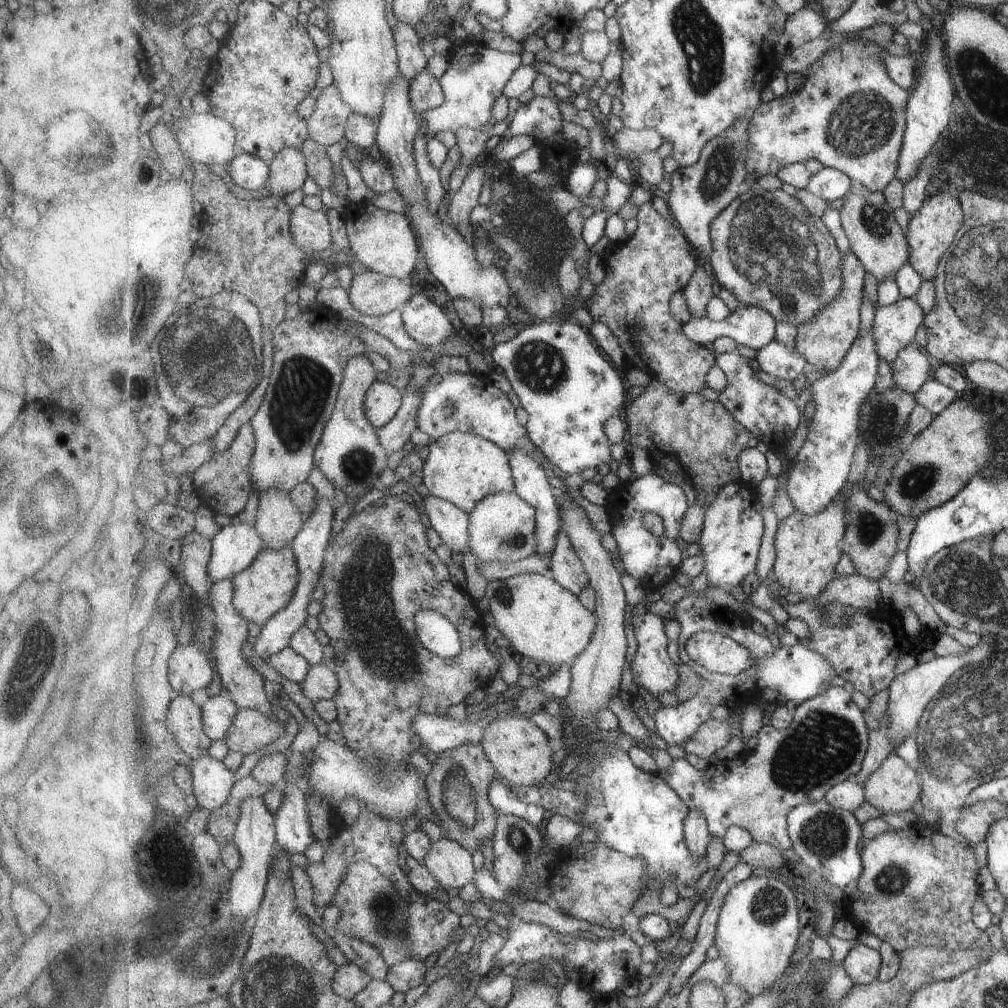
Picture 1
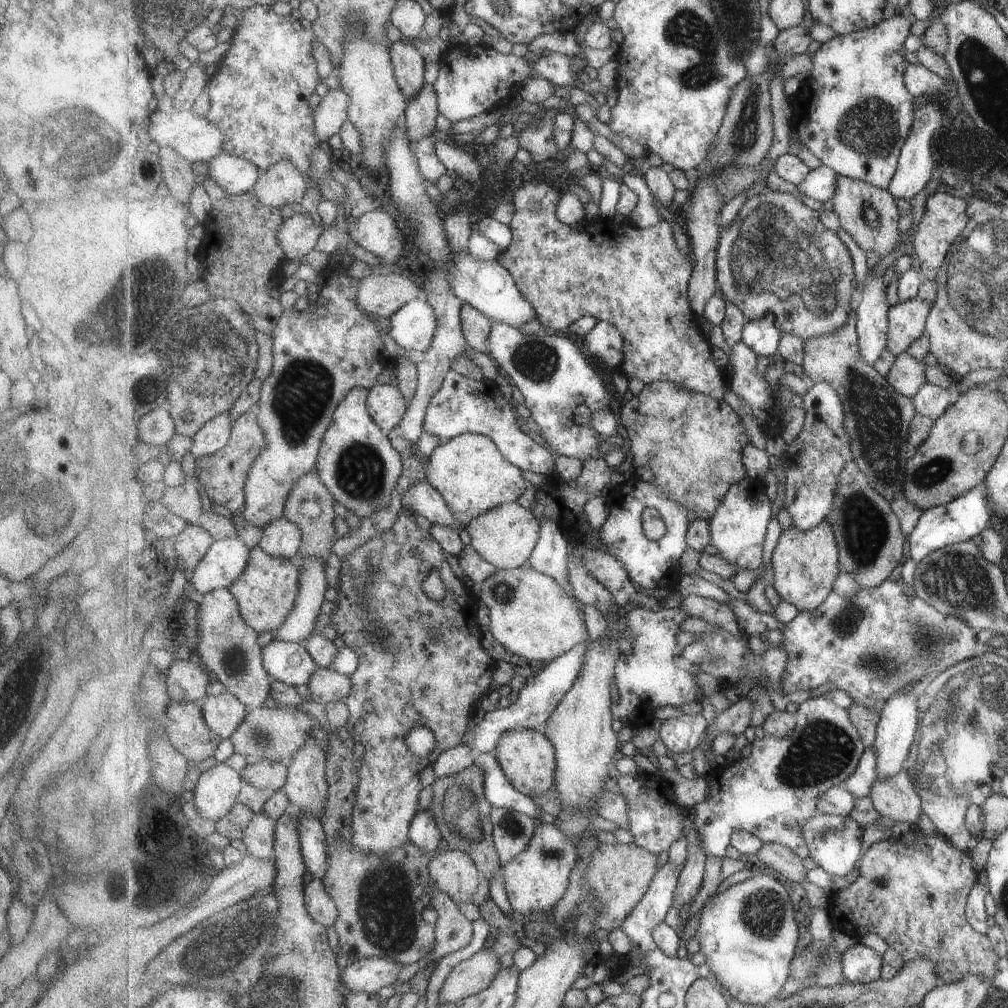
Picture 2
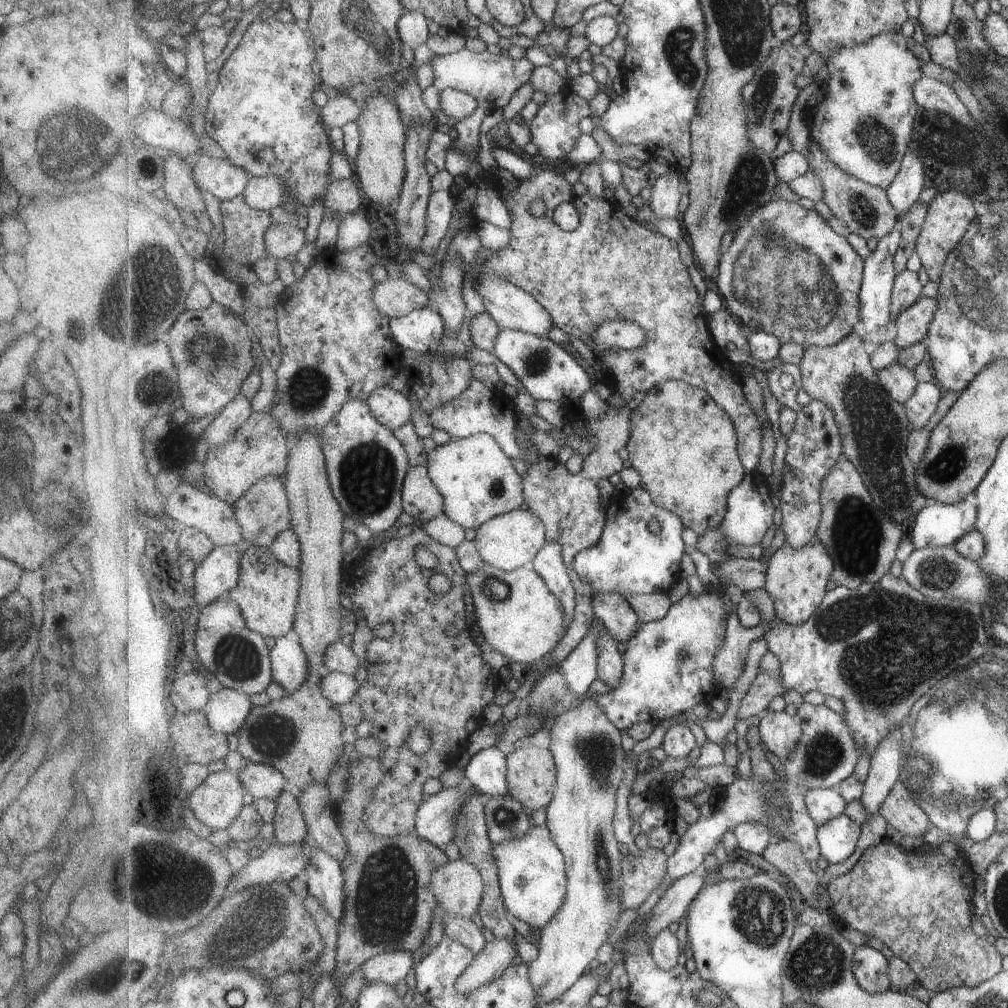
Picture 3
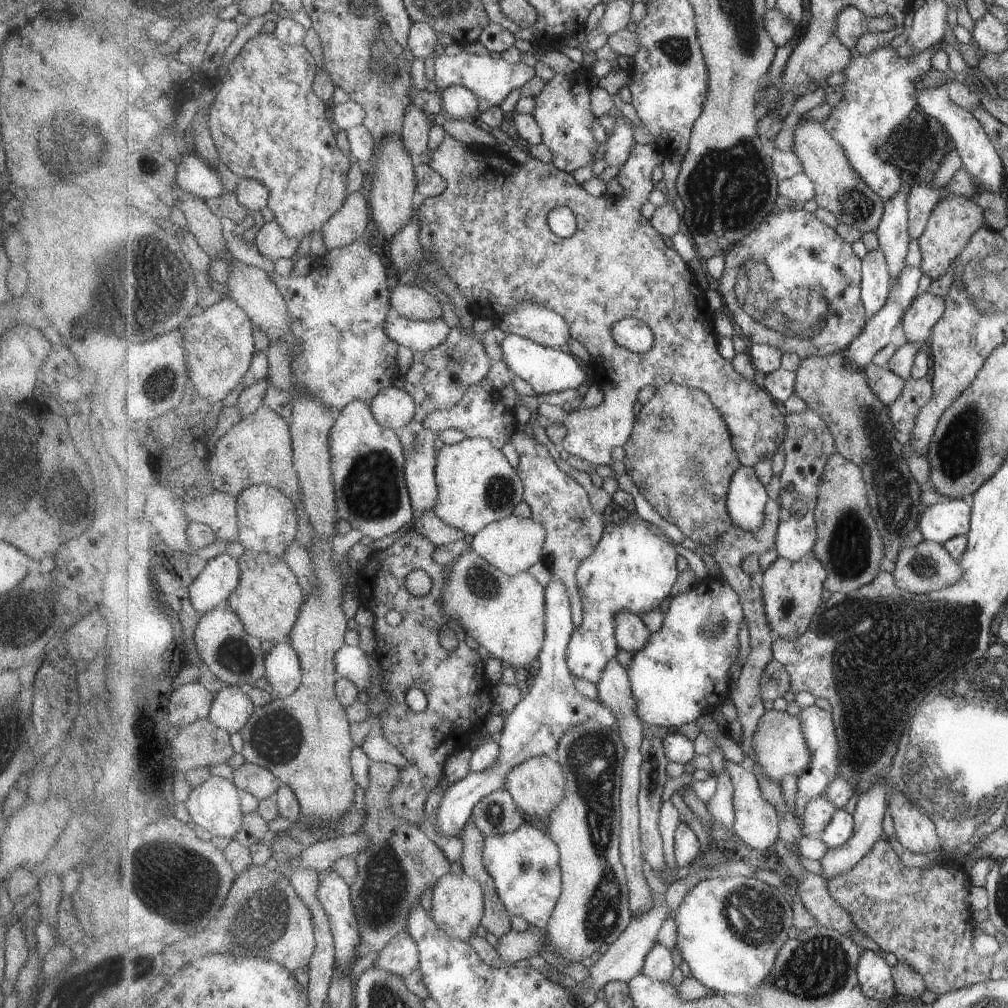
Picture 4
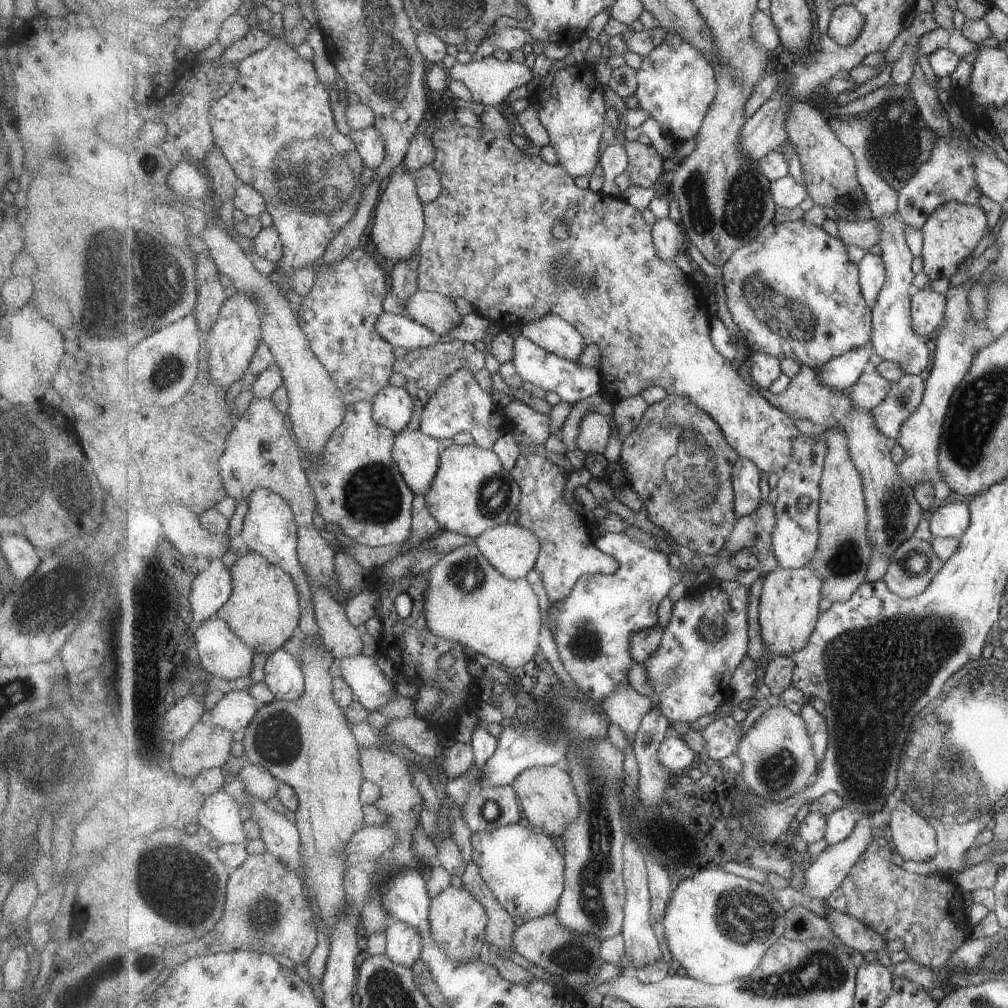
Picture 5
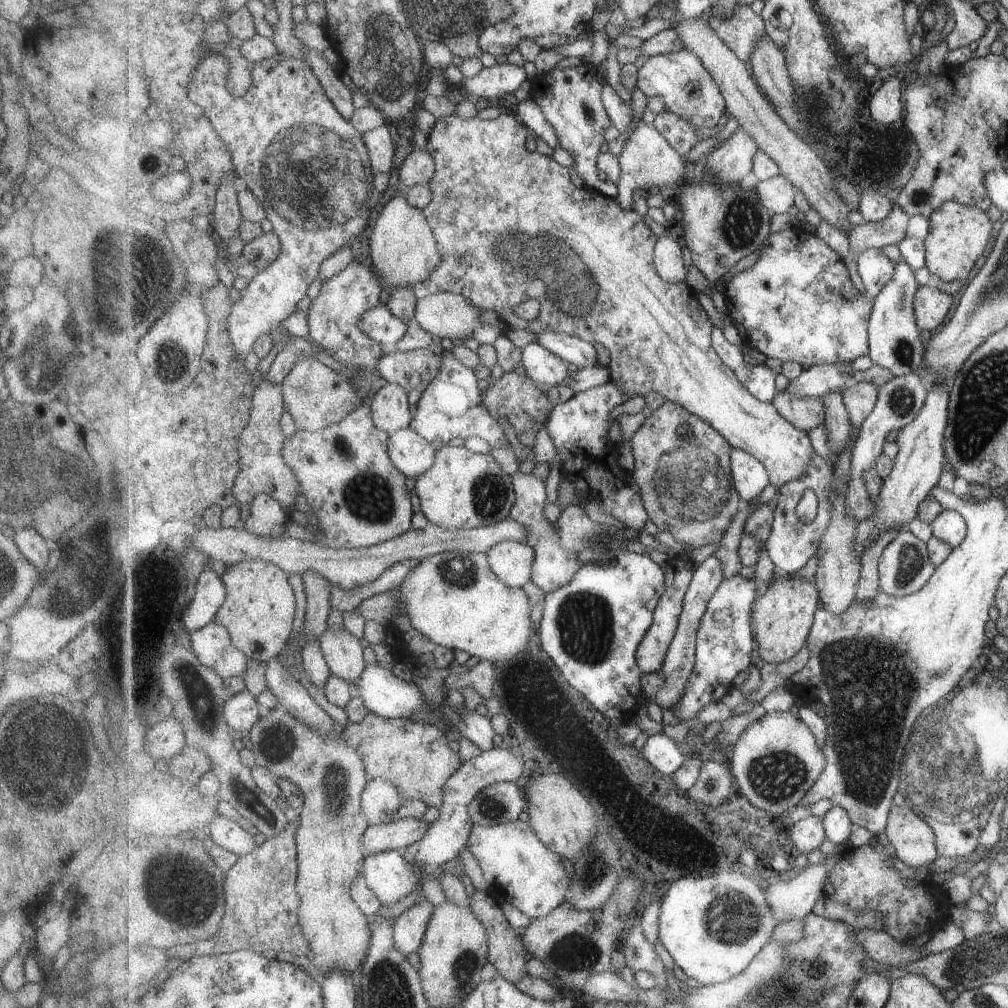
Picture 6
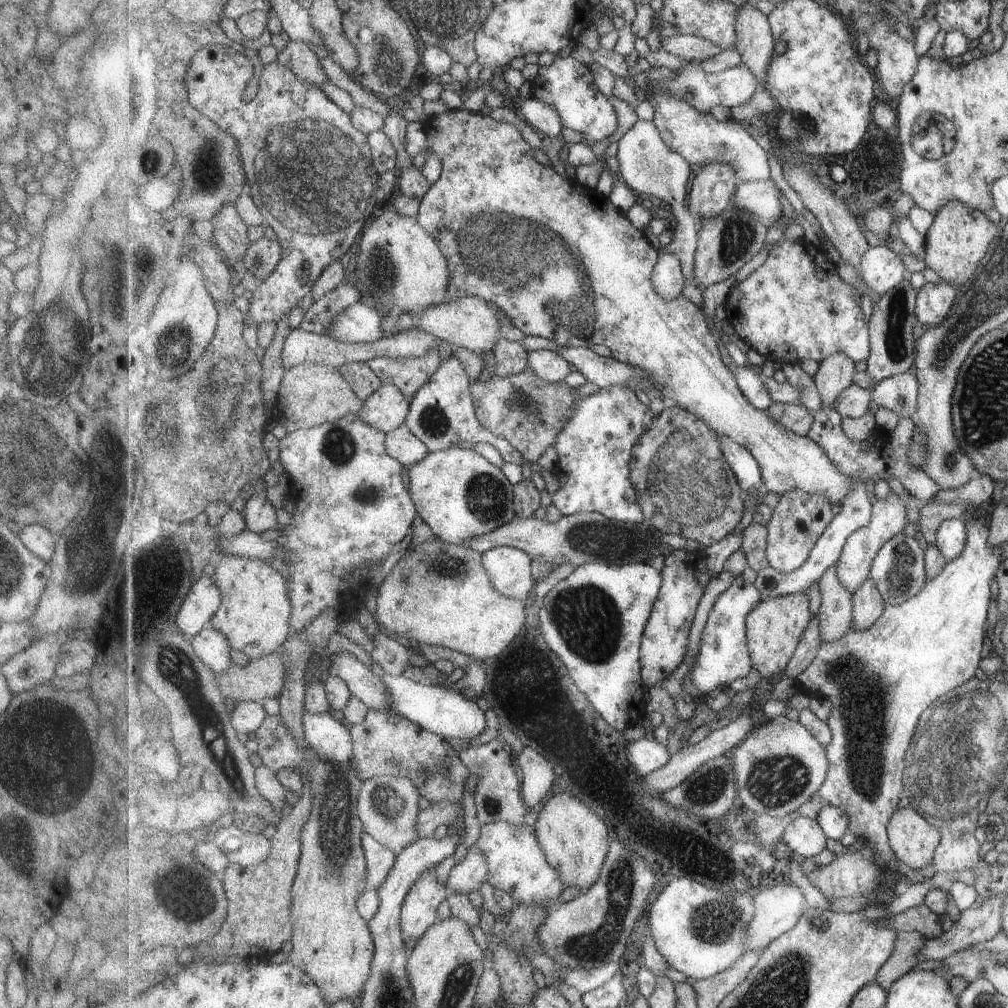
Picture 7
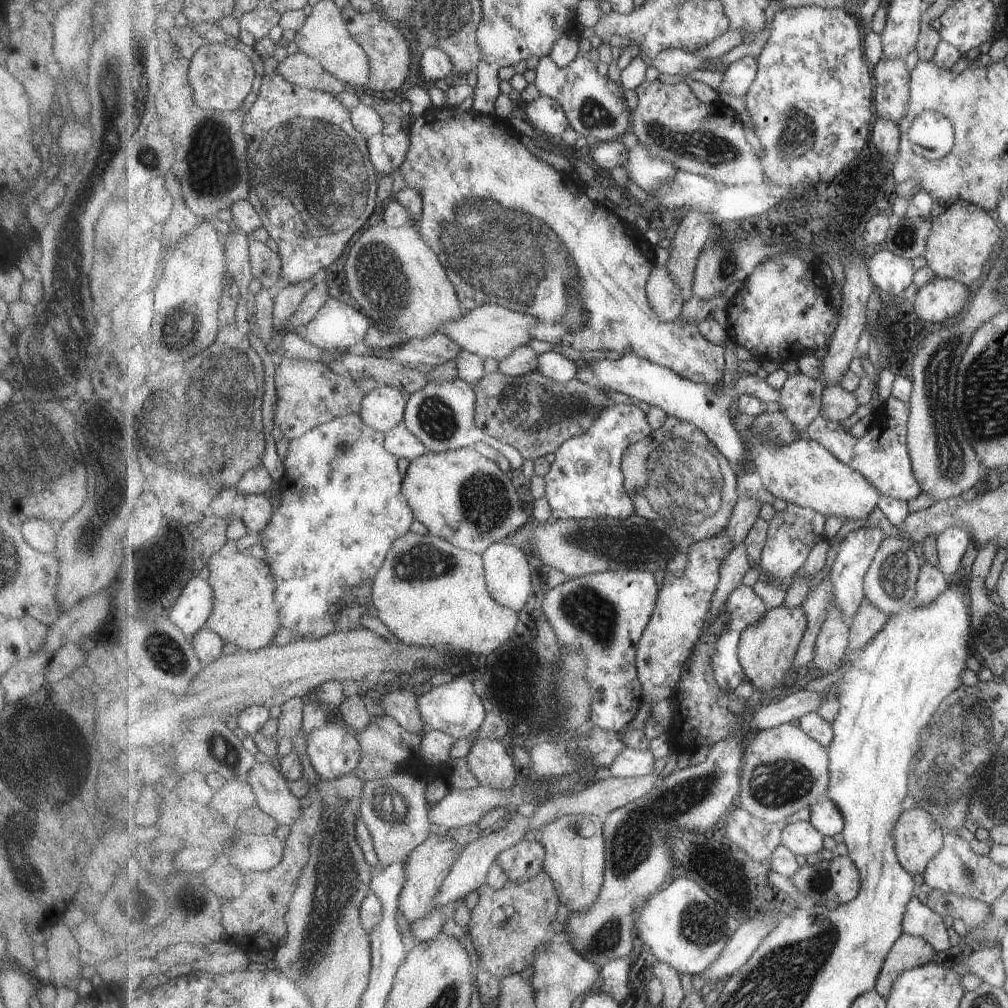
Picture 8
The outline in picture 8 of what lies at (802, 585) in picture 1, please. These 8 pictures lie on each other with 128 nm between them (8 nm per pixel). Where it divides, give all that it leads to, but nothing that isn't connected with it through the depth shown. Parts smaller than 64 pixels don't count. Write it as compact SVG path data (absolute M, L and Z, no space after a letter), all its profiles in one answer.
M785 604L771 608L757 626L745 630L739 646L739 659L745 666L747 681L757 692L766 693L775 687L789 684L794 674L793 662L807 630L807 612L803 610L803 606L787 608Z

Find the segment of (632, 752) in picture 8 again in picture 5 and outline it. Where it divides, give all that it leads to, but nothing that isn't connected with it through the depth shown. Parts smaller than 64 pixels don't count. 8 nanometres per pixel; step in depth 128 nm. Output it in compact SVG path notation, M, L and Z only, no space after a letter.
M679 736L667 737L660 746L659 760L671 772L681 774L682 770L695 766L698 762L698 753L693 752L691 748Z

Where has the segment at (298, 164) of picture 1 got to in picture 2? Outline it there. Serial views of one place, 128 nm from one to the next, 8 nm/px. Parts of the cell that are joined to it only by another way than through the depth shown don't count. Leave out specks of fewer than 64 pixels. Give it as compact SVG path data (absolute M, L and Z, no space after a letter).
M281 160L265 171L254 189L263 205L283 208L305 198L308 178L291 160Z

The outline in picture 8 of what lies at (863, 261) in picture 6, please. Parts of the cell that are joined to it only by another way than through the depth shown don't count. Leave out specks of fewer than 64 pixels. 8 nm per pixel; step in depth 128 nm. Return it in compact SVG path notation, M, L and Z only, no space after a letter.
M884 247L868 258L868 270L876 289L893 296L902 295L913 284L913 276L917 272L911 260Z

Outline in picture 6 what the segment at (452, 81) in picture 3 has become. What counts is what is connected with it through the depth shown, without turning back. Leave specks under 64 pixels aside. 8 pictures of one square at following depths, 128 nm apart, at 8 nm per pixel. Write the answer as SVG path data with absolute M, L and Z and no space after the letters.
M505 62L494 67L484 67L475 77L463 77L460 85L478 99L502 104L503 97L521 88L525 80L527 74L523 67Z

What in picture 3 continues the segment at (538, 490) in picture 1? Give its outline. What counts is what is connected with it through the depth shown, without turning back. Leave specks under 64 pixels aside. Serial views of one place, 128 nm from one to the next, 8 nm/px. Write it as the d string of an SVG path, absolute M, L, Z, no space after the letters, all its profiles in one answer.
M555 540L548 542L537 554L532 567L561 600L561 606L565 608L565 624L570 626L575 616L576 589L571 579L571 572L563 559L561 544L557 544Z

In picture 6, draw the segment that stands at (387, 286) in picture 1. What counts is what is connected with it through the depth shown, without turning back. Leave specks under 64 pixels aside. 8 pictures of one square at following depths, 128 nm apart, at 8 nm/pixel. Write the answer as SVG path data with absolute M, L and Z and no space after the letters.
M435 293L418 299L416 304L416 322L419 326L440 338L449 338L454 343L474 343L473 336L483 324L481 322L481 308L462 294Z

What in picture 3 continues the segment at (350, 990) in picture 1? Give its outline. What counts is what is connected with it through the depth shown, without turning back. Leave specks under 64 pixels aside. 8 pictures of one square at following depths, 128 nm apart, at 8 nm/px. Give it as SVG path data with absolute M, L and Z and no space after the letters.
M397 950L385 952L377 957L371 958L361 966L364 979L368 982L381 982L396 987L415 966L414 952Z

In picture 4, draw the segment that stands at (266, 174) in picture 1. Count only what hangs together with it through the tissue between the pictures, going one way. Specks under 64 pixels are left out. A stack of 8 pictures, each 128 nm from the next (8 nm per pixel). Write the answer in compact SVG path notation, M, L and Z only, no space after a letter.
M196 153L184 155L178 160L177 186L206 202L223 196L223 182L217 169L199 158Z

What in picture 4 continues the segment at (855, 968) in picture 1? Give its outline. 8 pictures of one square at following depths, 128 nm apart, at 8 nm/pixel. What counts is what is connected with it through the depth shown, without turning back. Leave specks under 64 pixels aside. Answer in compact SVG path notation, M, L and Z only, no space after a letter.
M865 950L855 972L863 992L879 1002L887 1002L899 995L896 990L892 967L878 952Z

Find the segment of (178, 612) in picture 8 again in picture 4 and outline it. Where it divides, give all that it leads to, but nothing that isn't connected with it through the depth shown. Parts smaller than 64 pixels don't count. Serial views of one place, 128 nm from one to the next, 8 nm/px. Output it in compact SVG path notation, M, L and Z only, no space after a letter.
M227 552L212 558L191 586L191 602L201 614L228 602L240 586L240 562Z

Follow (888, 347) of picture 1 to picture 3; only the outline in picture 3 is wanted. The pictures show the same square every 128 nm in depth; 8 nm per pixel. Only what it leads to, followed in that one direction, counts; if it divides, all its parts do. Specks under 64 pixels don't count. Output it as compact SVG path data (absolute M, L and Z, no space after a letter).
M923 295L918 302L897 316L892 339L900 350L927 341L929 326L938 309L939 302L936 298Z

